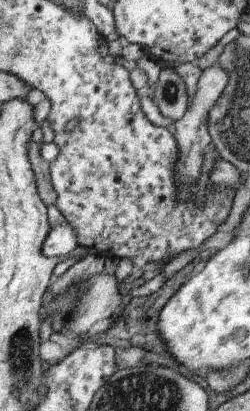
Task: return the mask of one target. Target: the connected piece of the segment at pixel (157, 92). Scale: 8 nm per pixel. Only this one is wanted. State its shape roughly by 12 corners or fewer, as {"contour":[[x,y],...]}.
{"contour":[[171,68],[159,71],[152,101],[176,122],[188,108],[187,87]]}

